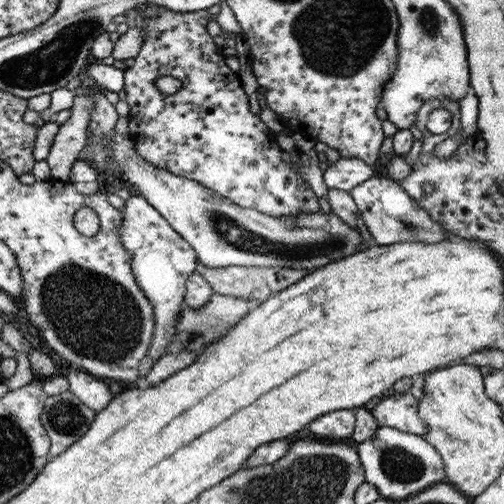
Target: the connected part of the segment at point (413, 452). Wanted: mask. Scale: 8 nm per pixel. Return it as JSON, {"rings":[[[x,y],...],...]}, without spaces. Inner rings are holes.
{"rings":[[[382,426],[373,436],[353,445],[364,472],[364,481],[374,486],[384,500],[398,503],[433,484],[445,482],[441,457],[421,436]]]}

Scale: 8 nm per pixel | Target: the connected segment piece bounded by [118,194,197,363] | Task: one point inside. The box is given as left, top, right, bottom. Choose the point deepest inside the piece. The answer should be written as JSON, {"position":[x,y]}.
{"position":[160,261]}

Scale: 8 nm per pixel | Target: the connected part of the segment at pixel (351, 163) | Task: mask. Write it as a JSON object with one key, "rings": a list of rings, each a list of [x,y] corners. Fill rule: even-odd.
{"rings":[[[340,158],[323,172],[323,182],[328,189],[348,191],[373,176],[374,172],[359,158]]]}

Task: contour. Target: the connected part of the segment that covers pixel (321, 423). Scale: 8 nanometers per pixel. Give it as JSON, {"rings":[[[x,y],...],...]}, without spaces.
{"rings":[[[352,409],[329,411],[309,423],[307,430],[325,441],[349,441],[355,426]]]}

